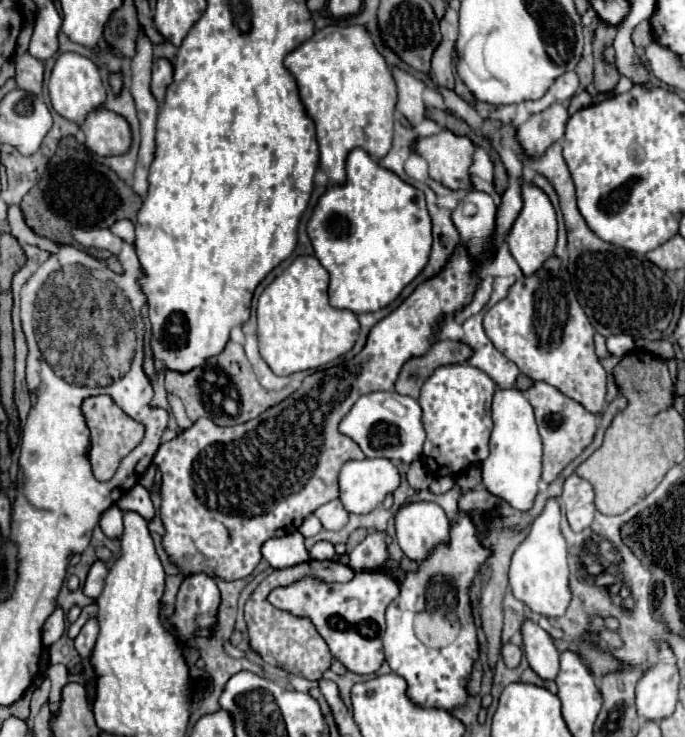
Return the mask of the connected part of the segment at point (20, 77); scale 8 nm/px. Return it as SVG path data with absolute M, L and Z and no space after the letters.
M30 53L16 57L16 83L20 89L40 95L42 75L44 75L44 65L40 59L34 59Z

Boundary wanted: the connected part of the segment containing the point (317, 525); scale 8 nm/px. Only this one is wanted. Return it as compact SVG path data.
M309 515L305 518L298 530L304 537L313 537L322 529L322 525L319 520L315 518L315 515Z

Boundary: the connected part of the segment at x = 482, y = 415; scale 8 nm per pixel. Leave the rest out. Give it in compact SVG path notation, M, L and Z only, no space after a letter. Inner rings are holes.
M468 363L444 365L432 373L432 377L424 383L418 399L426 429L422 463L428 473L438 477L438 471L442 471L442 467L434 463L434 455L438 455L438 447L446 447L446 443L462 443L462 459L470 455L470 459L476 459L478 465L488 457L488 439L492 431L490 403L494 393L496 383L490 379L490 375Z

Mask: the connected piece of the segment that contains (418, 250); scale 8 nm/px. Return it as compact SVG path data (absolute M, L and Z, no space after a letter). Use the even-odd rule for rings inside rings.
M352 149L346 159L346 183L328 187L318 199L308 221L308 237L316 259L330 275L330 305L354 313L368 313L390 305L422 271L432 247L432 225L420 189L404 183L390 169L380 167L364 149Z

